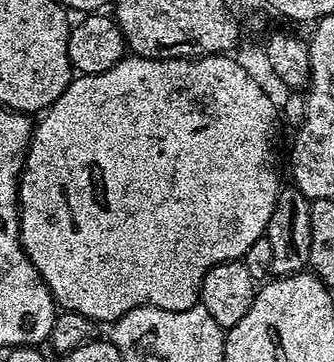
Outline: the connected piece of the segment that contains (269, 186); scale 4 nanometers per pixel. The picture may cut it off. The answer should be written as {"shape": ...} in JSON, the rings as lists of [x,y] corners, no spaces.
{"shape":[[[129,54],[127,57],[118,61],[106,73],[97,75],[76,75],[67,89],[54,101],[51,107],[47,108],[39,116],[32,133],[32,143],[28,147],[28,155],[24,159],[24,166],[20,172],[20,185],[18,188],[18,202],[20,205],[20,243],[24,247],[24,252],[30,257],[30,261],[36,266],[36,271],[43,279],[44,284],[50,289],[53,299],[56,301],[57,308],[82,313],[87,319],[97,321],[115,321],[122,317],[122,313],[130,313],[130,309],[135,307],[157,307],[158,309],[170,309],[171,311],[185,311],[197,306],[200,302],[200,286],[206,277],[206,273],[214,265],[225,263],[231,259],[243,260],[246,249],[254,245],[254,241],[265,238],[270,221],[270,213],[274,213],[276,204],[276,194],[280,192],[282,180],[276,176],[276,155],[272,152],[272,138],[276,135],[276,119],[278,123],[278,107],[272,104],[270,96],[264,92],[264,87],[239,63],[236,59],[231,59],[231,54],[222,55],[202,55],[199,57],[189,57],[186,59],[144,59],[140,55]]]}

